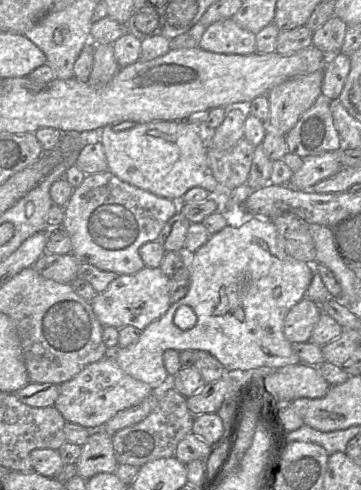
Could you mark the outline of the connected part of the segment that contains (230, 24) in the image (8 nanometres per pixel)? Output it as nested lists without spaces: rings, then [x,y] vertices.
[[[232,18],[211,24],[203,33],[199,48],[219,54],[250,55],[257,52],[256,35],[240,27]]]

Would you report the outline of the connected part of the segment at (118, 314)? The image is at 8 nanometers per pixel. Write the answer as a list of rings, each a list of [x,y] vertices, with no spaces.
[[[144,267],[135,274],[118,275],[102,292],[90,302],[99,322],[105,326],[121,329],[134,326],[143,331],[150,323],[163,316],[172,302],[169,293],[170,277],[160,268]]]

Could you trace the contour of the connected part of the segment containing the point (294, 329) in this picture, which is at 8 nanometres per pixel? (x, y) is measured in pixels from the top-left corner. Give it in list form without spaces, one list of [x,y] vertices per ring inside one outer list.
[[[304,297],[289,310],[285,317],[285,337],[291,343],[310,341],[312,331],[321,314],[322,309],[320,305]]]

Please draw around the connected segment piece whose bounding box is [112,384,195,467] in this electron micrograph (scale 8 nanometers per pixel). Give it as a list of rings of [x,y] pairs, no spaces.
[[[169,384],[159,391],[159,401],[141,422],[112,435],[115,458],[119,465],[141,467],[149,461],[175,456],[178,443],[192,430],[194,415],[187,407],[187,398]]]

